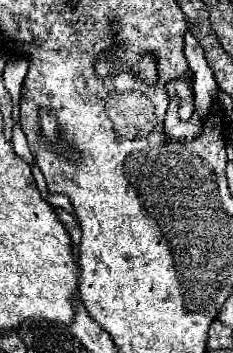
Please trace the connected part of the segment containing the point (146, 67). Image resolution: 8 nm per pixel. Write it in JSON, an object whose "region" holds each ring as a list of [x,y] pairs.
{"region":[[[143,56],[143,60],[135,66],[135,74],[145,84],[157,82],[157,60],[153,60],[153,56]]]}

